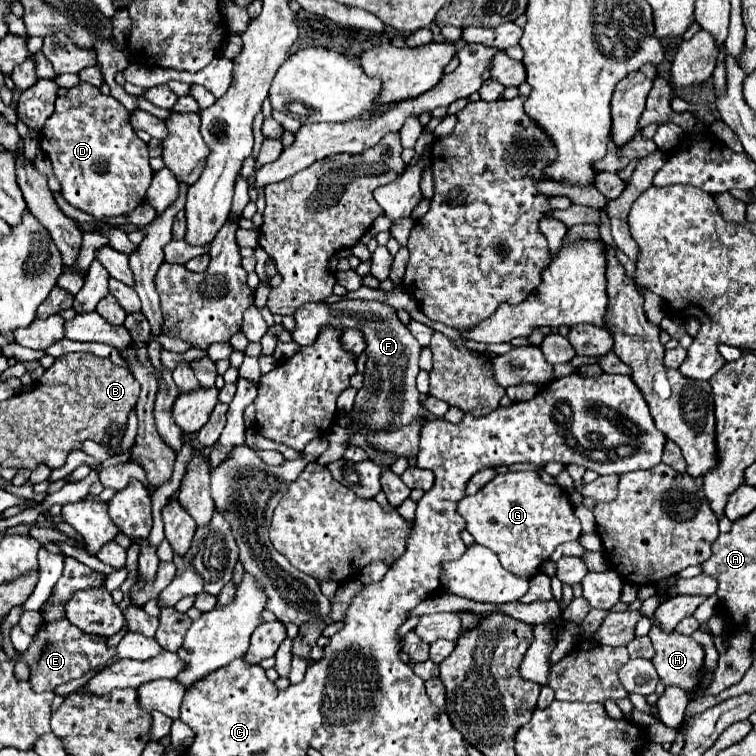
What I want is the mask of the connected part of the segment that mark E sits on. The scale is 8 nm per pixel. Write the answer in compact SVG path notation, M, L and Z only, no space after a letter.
M66 617L56 621L46 621L38 633L32 637L30 647L20 653L20 661L30 667L30 685L36 693L54 691L56 687L80 679L82 675L94 671L96 667L106 665L116 657L116 647L108 647L108 637L96 637L92 633L84 633L76 629Z

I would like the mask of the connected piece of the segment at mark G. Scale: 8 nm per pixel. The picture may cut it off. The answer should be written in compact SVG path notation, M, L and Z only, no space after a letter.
M538 471L500 473L480 493L460 499L456 509L474 541L498 553L502 567L524 579L534 577L560 543L578 539L582 531L566 491L546 485Z

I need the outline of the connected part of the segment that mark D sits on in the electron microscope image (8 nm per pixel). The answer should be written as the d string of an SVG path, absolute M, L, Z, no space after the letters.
M78 83L66 95L56 99L56 109L44 123L40 133L40 149L48 155L54 167L54 175L60 181L62 197L76 209L96 217L118 217L132 213L144 203L146 191L152 183L154 171L150 167L148 145L134 133L130 125L130 113L112 95L102 95L98 87L90 83Z

